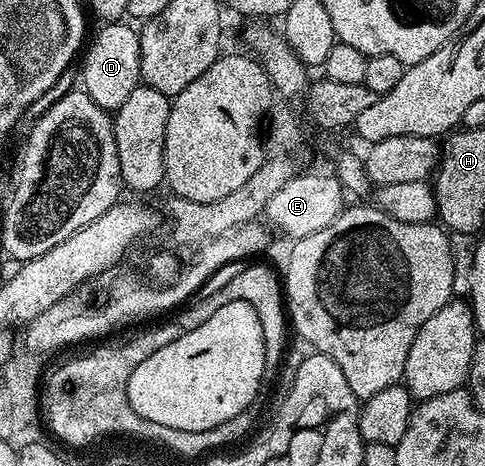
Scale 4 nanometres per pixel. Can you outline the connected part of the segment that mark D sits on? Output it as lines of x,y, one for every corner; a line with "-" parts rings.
106,22
94,36
94,41
85,49
82,60
81,87
96,102
96,106
107,110
116,110
124,106
128,94
140,86
140,38
135,29
130,29
126,22

